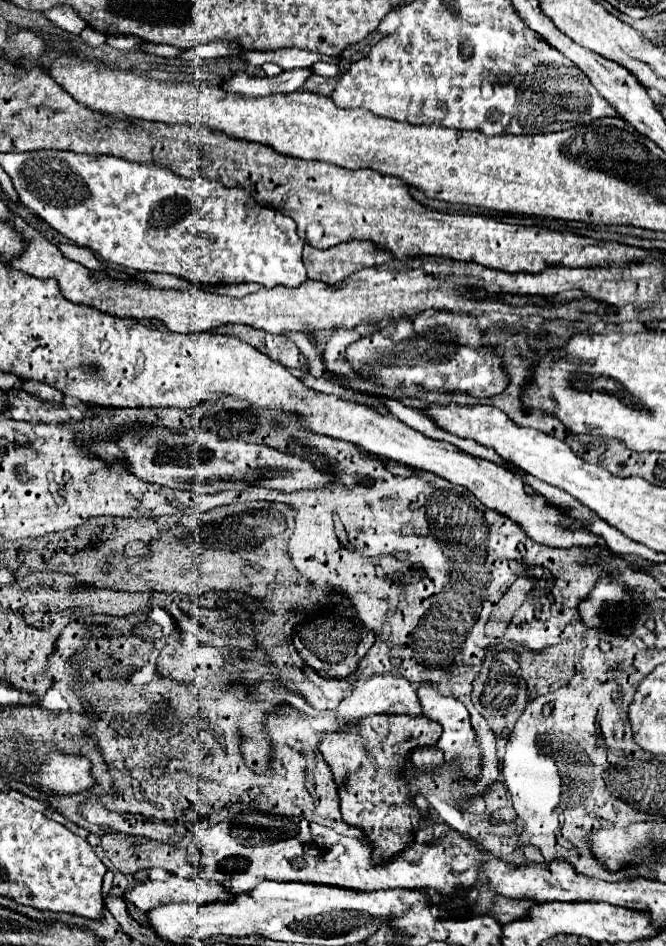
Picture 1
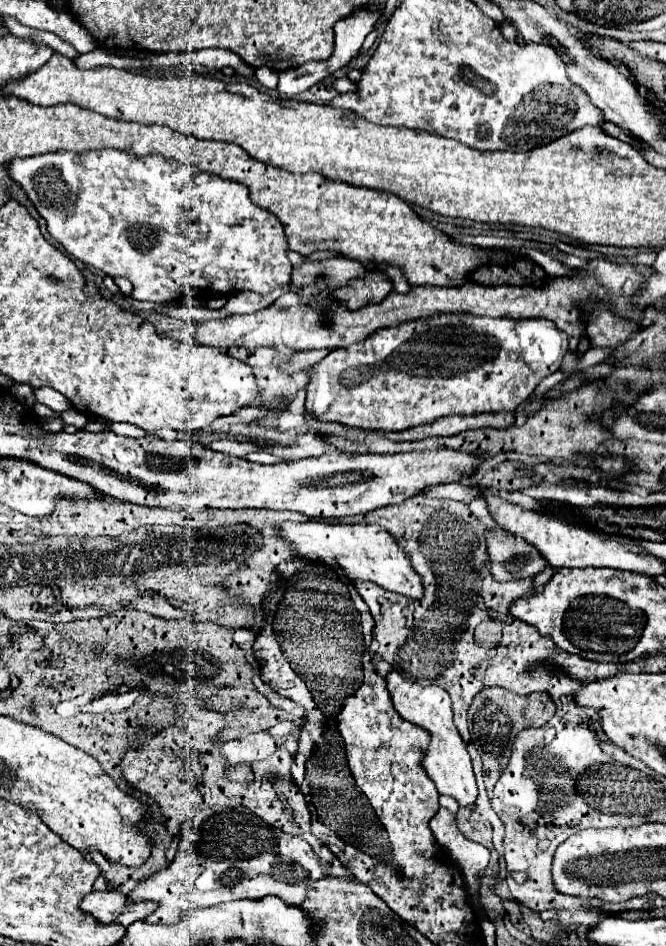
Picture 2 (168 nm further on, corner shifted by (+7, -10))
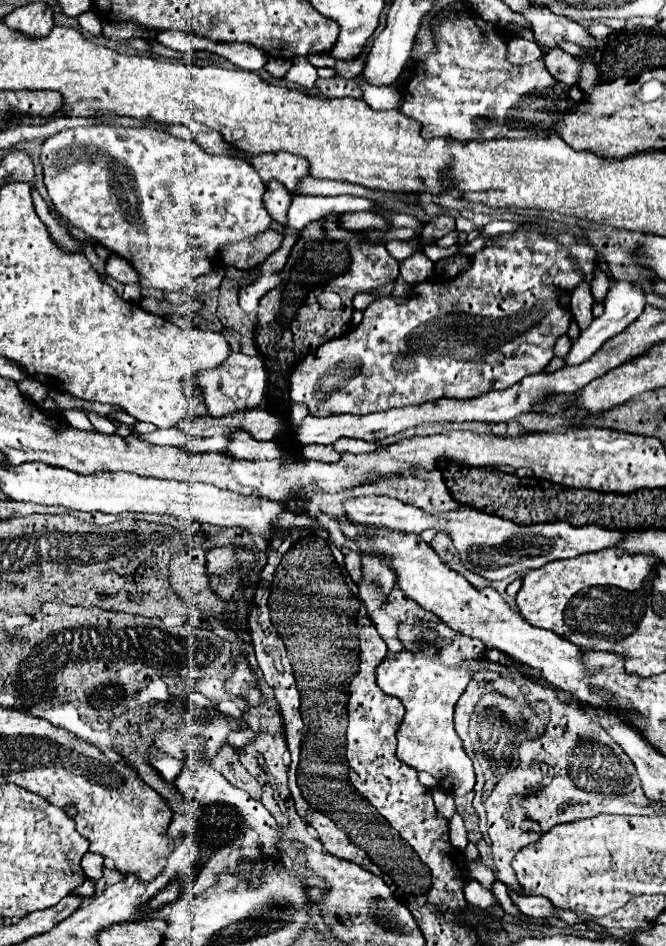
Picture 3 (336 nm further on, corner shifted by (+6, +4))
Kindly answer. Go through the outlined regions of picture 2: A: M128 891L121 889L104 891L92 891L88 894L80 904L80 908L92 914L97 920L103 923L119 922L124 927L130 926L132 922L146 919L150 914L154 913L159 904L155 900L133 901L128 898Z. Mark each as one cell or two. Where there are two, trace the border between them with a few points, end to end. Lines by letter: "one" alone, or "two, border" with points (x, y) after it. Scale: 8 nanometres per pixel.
A: one

